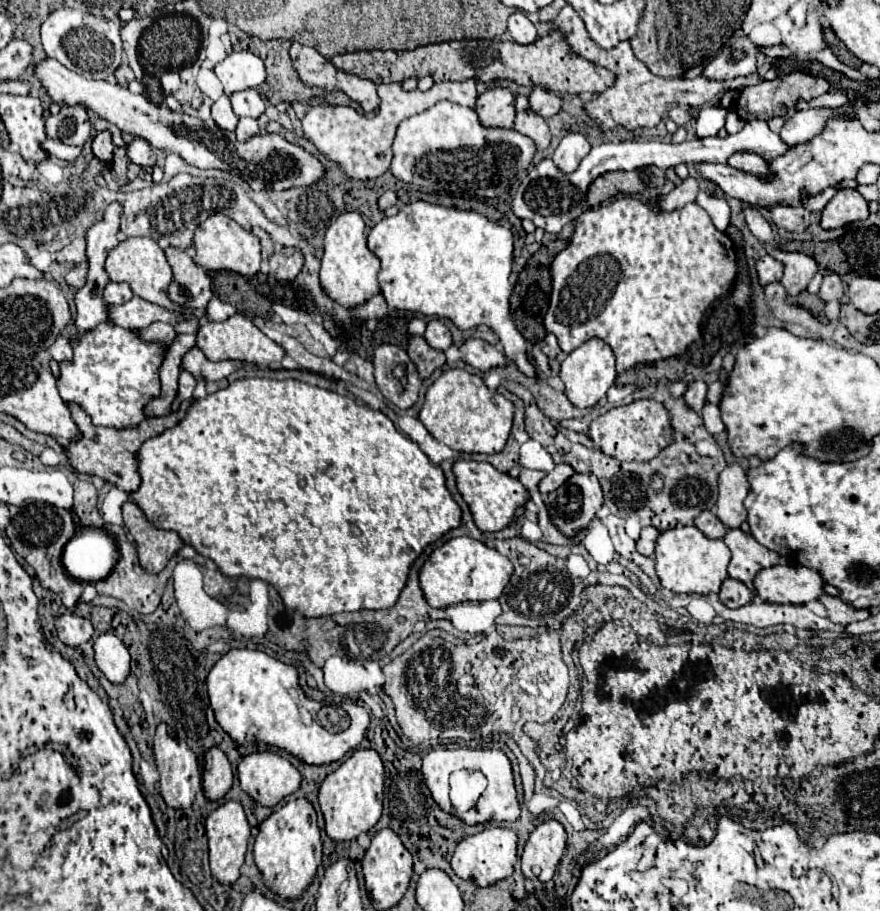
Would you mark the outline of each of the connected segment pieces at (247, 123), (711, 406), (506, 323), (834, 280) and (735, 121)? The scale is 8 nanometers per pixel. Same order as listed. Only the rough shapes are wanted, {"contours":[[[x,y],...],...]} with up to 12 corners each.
{"contours":[[[242,117],[236,127],[236,139],[248,141],[260,127],[256,119]],[[704,403],[702,421],[710,435],[724,431],[716,403]],[[404,205],[368,233],[390,309],[490,327],[538,371],[510,319],[512,231]],[[826,273],[818,295],[824,301],[842,299],[840,275]],[[736,111],[726,115],[726,131],[738,133],[744,127],[744,121]]]}

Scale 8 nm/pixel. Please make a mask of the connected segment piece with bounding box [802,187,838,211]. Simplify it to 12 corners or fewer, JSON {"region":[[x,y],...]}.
{"region":[[828,187],[818,195],[804,195],[802,205],[808,211],[822,211],[834,197],[836,187]]}

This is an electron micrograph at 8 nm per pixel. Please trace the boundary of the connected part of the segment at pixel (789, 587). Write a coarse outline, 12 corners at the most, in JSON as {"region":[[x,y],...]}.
{"region":[[760,569],[752,585],[768,603],[802,605],[824,593],[816,571]]}

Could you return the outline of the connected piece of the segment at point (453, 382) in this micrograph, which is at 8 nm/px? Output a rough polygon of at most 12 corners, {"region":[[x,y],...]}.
{"region":[[444,371],[418,419],[460,453],[500,453],[514,405]]}

